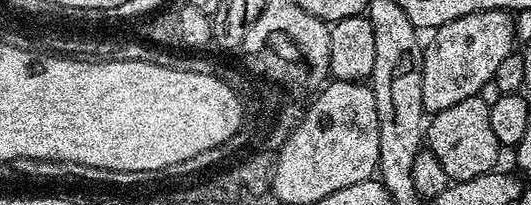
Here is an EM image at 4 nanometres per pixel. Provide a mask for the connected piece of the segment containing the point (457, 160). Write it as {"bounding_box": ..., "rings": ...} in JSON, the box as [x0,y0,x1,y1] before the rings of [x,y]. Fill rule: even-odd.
{"bounding_box":[425,96,500,182],"rings":[[[476,96],[452,103],[452,107],[444,107],[433,114],[425,126],[425,144],[436,155],[436,159],[440,159],[440,167],[444,167],[451,182],[476,179],[497,166],[494,164],[498,161],[500,146],[492,131],[489,104],[482,100],[481,96]]]}

